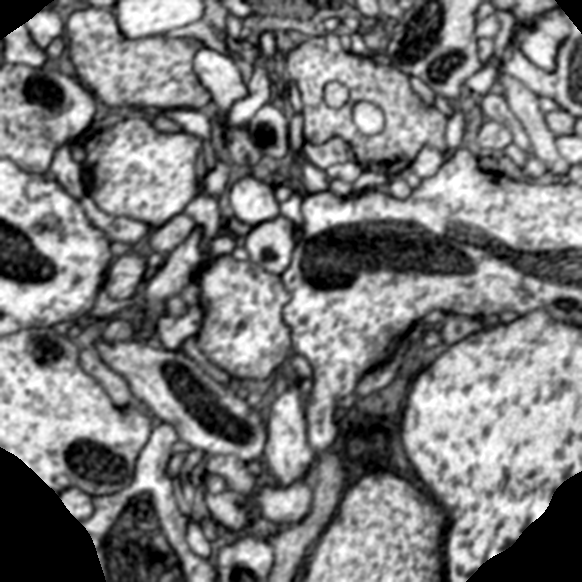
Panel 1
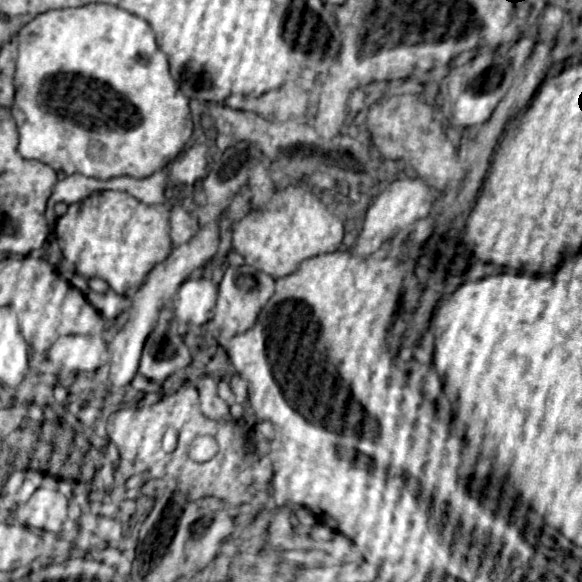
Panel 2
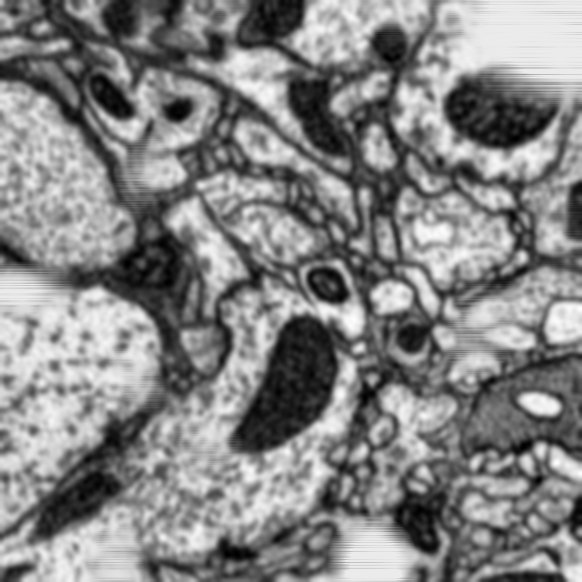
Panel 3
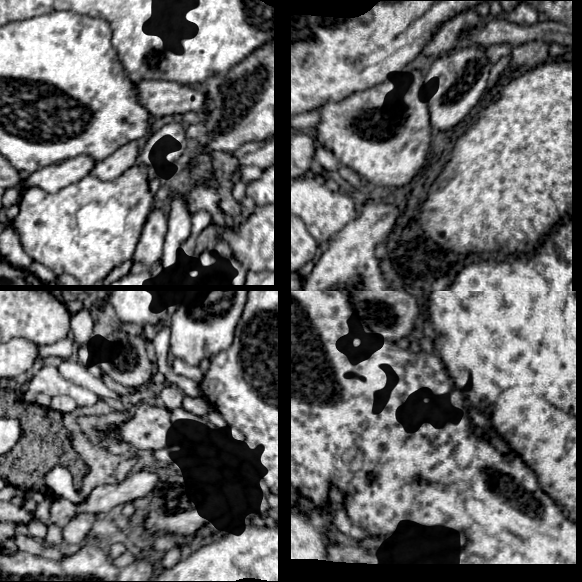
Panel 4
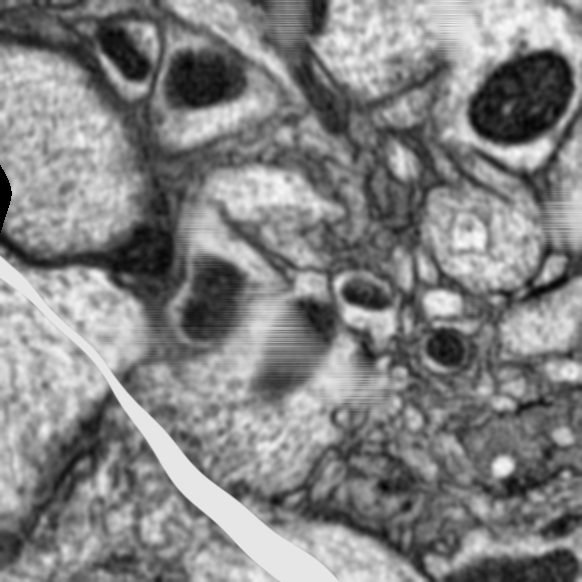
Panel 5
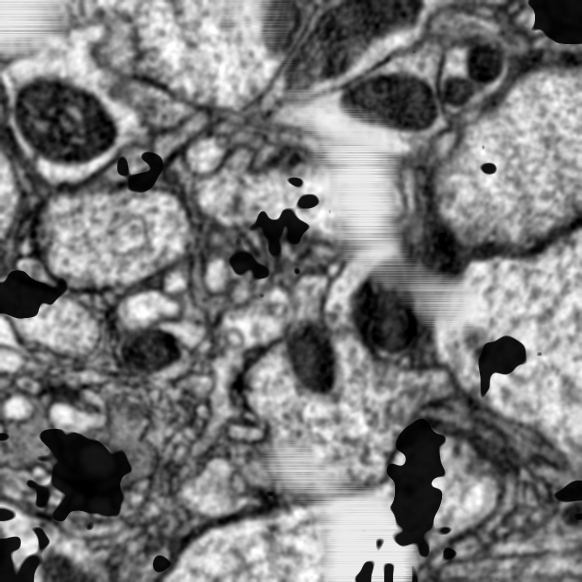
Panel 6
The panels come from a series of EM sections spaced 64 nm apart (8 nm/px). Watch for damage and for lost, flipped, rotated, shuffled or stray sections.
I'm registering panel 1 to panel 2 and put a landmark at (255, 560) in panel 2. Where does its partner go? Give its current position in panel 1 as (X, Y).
(502, 101)

